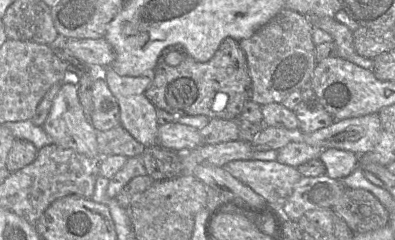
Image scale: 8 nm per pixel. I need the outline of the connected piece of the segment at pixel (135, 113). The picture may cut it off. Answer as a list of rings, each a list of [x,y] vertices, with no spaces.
[[[107,66],[105,81],[119,105],[121,126],[144,147],[158,145],[156,107],[145,96],[150,77],[120,76]]]

